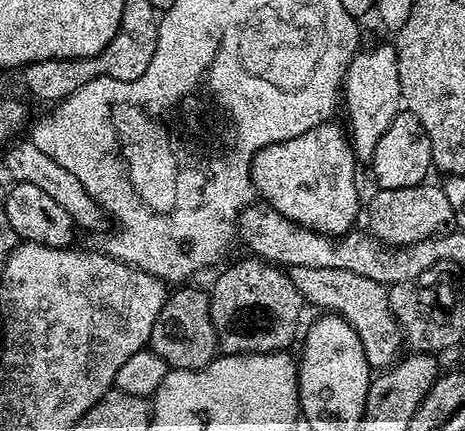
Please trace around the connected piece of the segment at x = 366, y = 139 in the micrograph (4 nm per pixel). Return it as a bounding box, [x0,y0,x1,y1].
[342,45,402,164]

